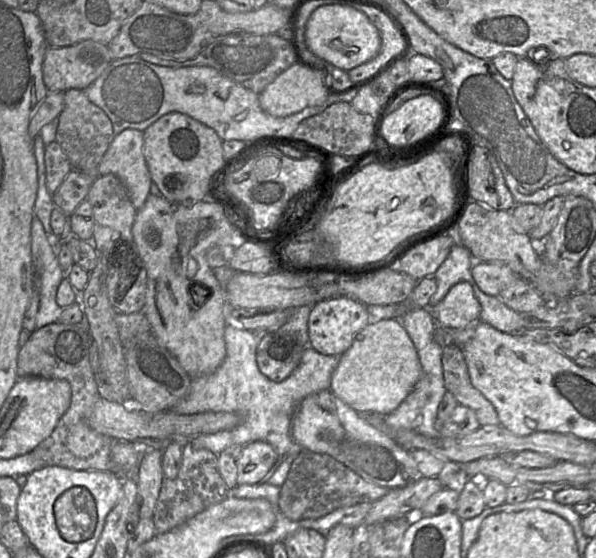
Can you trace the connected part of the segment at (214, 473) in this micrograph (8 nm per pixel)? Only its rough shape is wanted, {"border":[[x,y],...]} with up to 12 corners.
{"border":[[183,440],[153,514],[166,533],[231,496],[243,446],[219,455]]}

